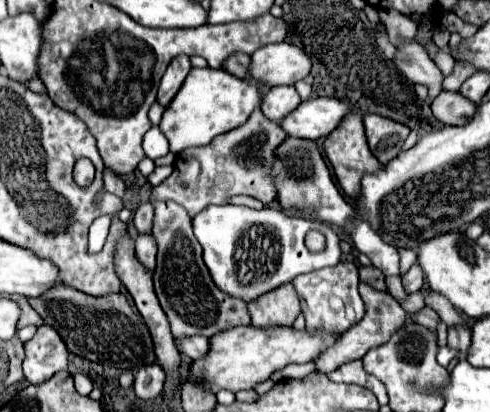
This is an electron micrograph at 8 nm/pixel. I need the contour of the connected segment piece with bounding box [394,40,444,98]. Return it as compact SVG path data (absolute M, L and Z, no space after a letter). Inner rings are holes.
M402 42L396 50L394 64L410 82L428 86L430 98L436 98L442 92L444 76L418 42Z

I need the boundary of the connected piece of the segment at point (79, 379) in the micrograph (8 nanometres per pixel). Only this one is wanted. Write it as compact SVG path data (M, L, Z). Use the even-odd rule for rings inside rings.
M74 374L74 384L76 384L78 394L82 394L82 396L88 396L90 390L92 390L92 382L90 382L90 378L84 376L84 374Z

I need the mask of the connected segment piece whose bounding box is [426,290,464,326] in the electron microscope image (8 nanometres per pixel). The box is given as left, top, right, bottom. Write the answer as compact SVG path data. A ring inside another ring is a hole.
M430 290L430 294L426 296L426 306L430 306L448 326L456 326L456 324L464 324L464 320L460 318L460 314L456 312L456 308L452 308L452 304L438 292Z

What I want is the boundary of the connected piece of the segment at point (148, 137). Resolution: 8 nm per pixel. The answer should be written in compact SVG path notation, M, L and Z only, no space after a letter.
M152 126L146 134L144 134L144 142L142 142L142 148L146 152L148 158L156 160L160 156L166 156L170 150L168 150L168 140L166 136L160 132L158 126Z

